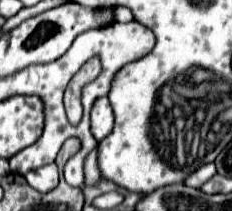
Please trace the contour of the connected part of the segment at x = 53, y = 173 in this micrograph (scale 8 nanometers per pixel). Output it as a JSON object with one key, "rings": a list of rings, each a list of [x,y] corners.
{"rings":[[[56,163],[44,165],[40,169],[34,169],[26,175],[26,181],[36,189],[36,191],[52,191],[58,185],[58,169]]]}

